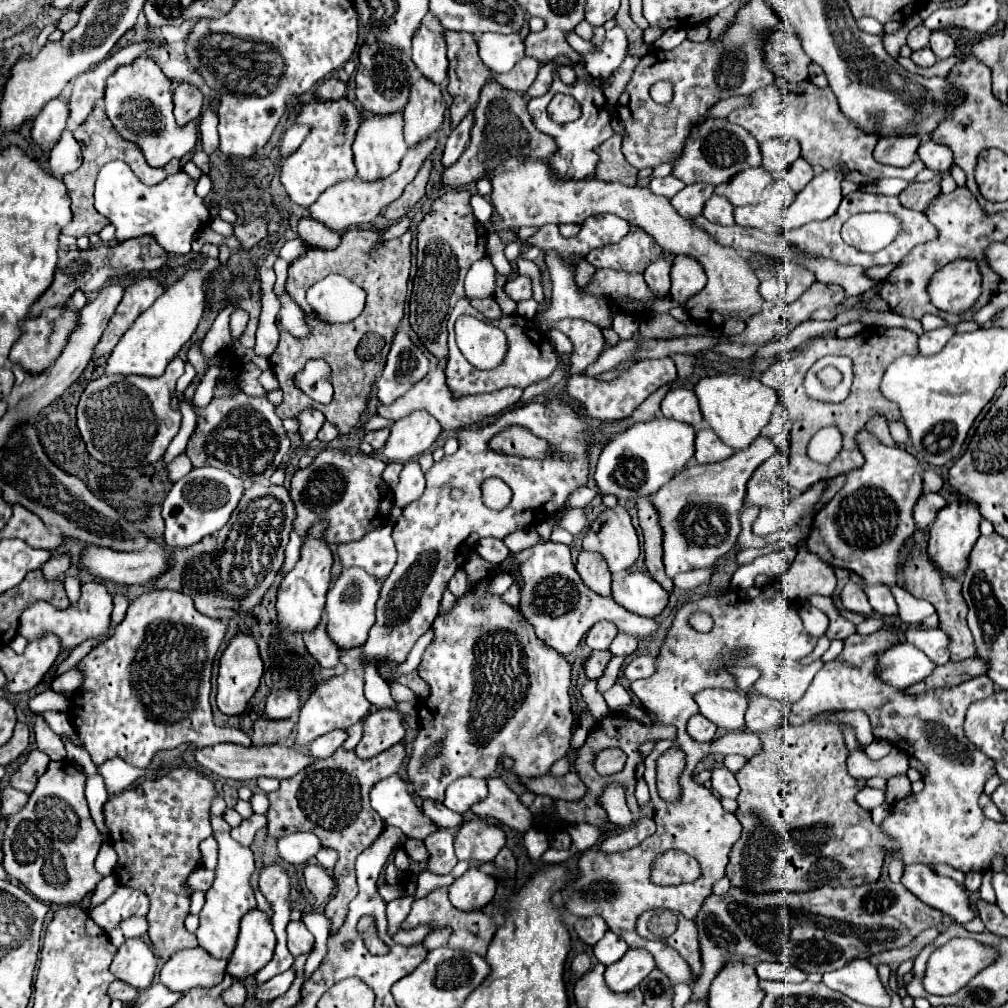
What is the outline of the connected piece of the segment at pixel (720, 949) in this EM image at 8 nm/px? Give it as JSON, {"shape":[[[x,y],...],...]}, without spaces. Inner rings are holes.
{"shape":[[[878,880],[872,884],[862,884],[858,888],[830,888],[822,886],[804,894],[774,892],[774,894],[748,894],[738,888],[730,888],[724,896],[708,896],[696,916],[700,952],[702,952],[702,976],[692,988],[692,998],[706,998],[708,986],[714,976],[728,962],[746,962],[756,966],[758,962],[788,962],[802,972],[832,972],[842,968],[854,958],[870,958],[876,952],[902,948],[910,944],[922,930],[938,928],[944,914],[936,908],[922,904],[912,892],[908,892],[900,882]]]}

